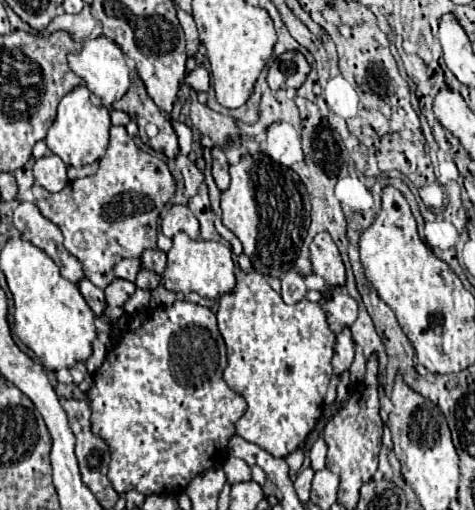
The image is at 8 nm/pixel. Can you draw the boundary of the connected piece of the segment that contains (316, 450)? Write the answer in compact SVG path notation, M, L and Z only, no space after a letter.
M319 437L319 439L315 441L315 445L311 447L311 451L309 451L311 467L313 467L315 471L319 471L319 469L325 467L325 453L327 453L327 449L325 449L325 441Z

